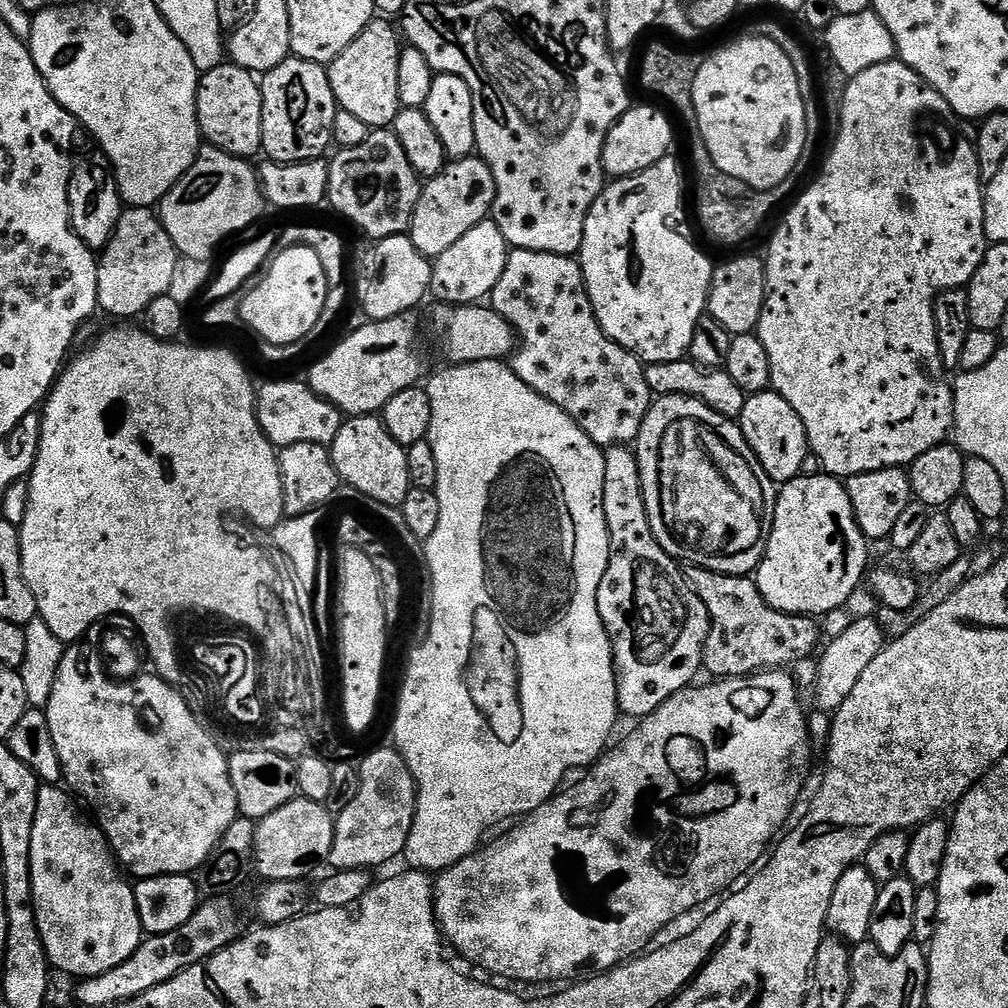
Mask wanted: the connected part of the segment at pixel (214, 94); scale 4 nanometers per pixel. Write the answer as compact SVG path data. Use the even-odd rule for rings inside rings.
M225 62L203 73L198 86L196 113L201 137L211 147L220 148L231 156L252 158L261 151L262 94L257 77L237 64Z

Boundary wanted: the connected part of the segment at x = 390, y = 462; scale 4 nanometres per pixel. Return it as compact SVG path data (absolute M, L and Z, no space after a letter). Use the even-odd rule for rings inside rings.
M373 414L371 416L348 416L345 419L344 424L338 430L338 438L334 438L334 442L330 445L330 451L332 453L332 461L334 462L334 470L340 475L341 481L345 485L349 484L349 489L352 492L362 494L366 498L370 498L374 502L382 502L386 506L391 508L399 508L402 502L406 502L406 494L413 488L410 482L410 469L406 466L406 454L408 453L407 448L403 448L398 442L394 442L394 438L390 438L390 430L386 430L383 419L379 415Z

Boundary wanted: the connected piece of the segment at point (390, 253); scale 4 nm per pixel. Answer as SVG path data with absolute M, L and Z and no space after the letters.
M411 235L383 236L371 245L373 248L360 260L360 273L356 276L355 303L366 312L369 321L385 320L395 316L409 315L424 299L429 299L432 290L432 260L414 246Z

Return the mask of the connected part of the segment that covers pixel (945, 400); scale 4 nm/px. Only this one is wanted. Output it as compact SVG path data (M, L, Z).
M899 58L887 60L878 66L870 66L870 70L862 70L862 74L851 77L847 83L848 85L844 88L844 97L840 100L840 129L836 132L836 141L832 144L832 153L829 154L828 161L824 164L824 173L800 197L798 197L799 195L795 197L795 200L797 199L796 205L785 214L784 221L777 226L776 233L773 234L772 241L768 244L768 256L766 255L766 259L764 260L766 298L764 299L764 309L760 315L760 323L758 325L760 341L762 342L762 346L766 346L766 355L770 357L770 374L772 375L771 391L776 392L782 398L786 398L786 402L790 402L790 406L794 406L794 414L798 414L798 418L802 418L802 426L806 426L810 451L820 460L821 469L827 475L837 478L857 476L858 474L866 474L867 472L882 470L883 468L904 468L905 466L911 466L917 458L922 454L926 454L926 450L945 443L949 439L952 432L954 388L951 383L947 384L944 381L946 369L944 363L940 360L940 351L938 350L938 342L936 341L934 306L936 305L936 298L941 296L943 292L948 292L952 288L964 288L971 282L974 278L974 270L978 270L978 266L990 246L988 235L984 229L984 188L982 187L980 178L980 167L978 166L976 149L973 144L966 142L956 133L956 129L953 127L954 113L951 106L946 102L946 98L942 98L942 94L938 94L938 90L934 90L931 86L924 83L924 80L915 70L910 66L906 66L903 60Z

